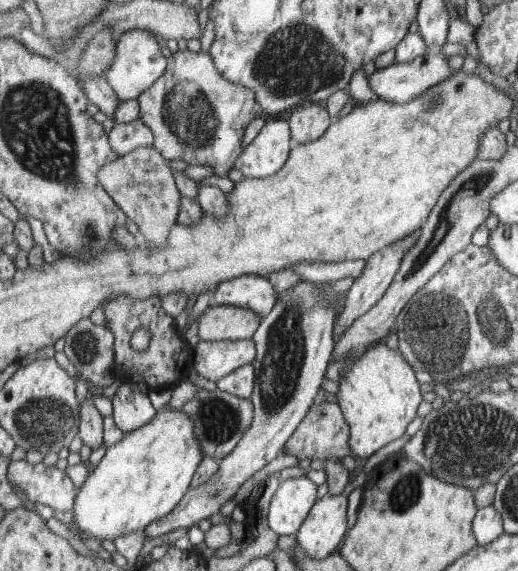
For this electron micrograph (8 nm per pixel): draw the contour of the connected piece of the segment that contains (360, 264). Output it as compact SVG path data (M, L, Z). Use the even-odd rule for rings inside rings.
M366 260L345 261L341 263L296 263L291 270L303 281L313 284L329 284L343 278L356 280L365 267Z

